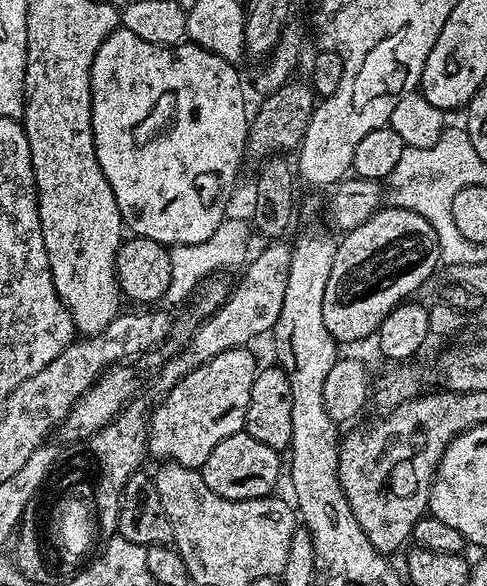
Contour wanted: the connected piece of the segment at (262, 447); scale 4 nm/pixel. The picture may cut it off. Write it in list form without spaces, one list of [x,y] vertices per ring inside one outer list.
[[[247,433],[227,436],[227,440],[219,440],[211,451],[211,456],[199,467],[203,476],[203,484],[211,488],[219,496],[232,502],[248,498],[267,498],[274,493],[277,481],[283,478],[283,458],[267,444],[255,440],[255,436]]]

